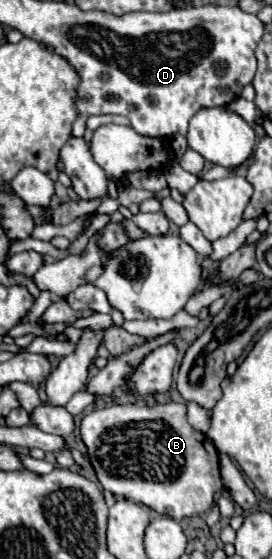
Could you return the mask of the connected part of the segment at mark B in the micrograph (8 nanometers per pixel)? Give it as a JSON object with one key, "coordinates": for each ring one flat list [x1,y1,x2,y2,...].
{"coordinates":[[170,401,156,403,152,407,112,405,104,409,94,409,82,419,80,435,88,447,92,467,102,487,134,503,142,503,160,515,168,515,172,519,202,515,204,511,212,509,214,495,222,489,218,451,204,433,196,431,188,423,184,403]]}

